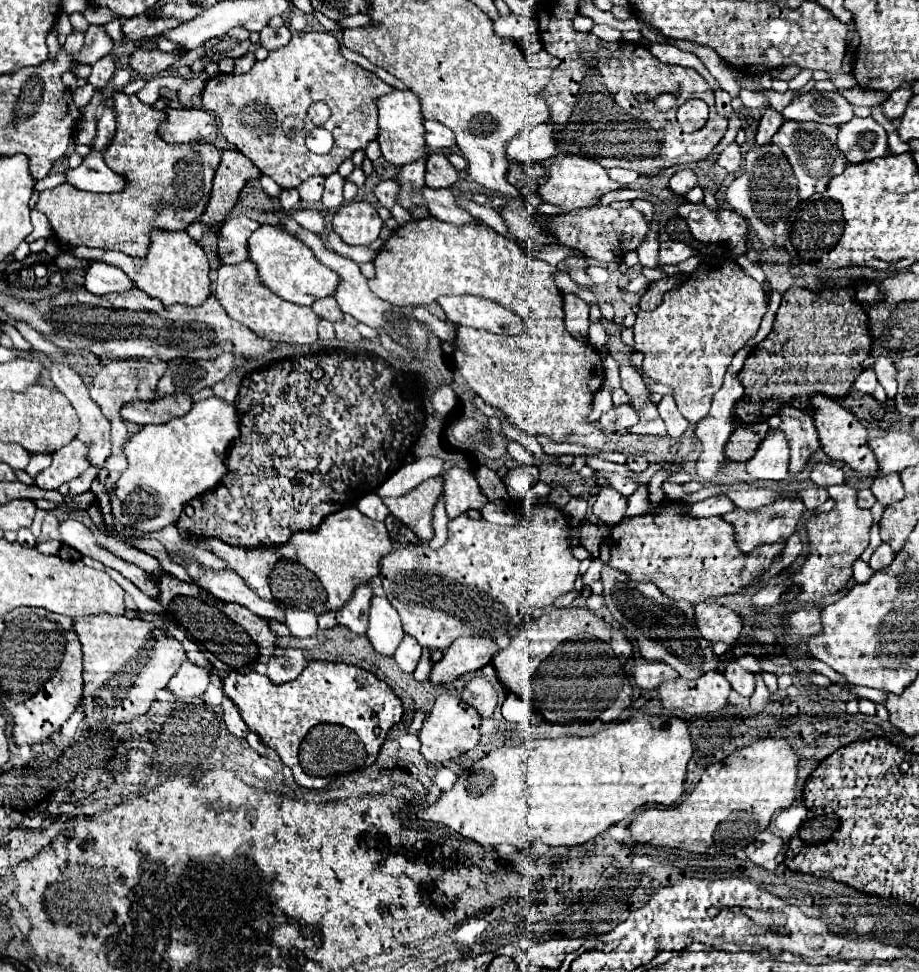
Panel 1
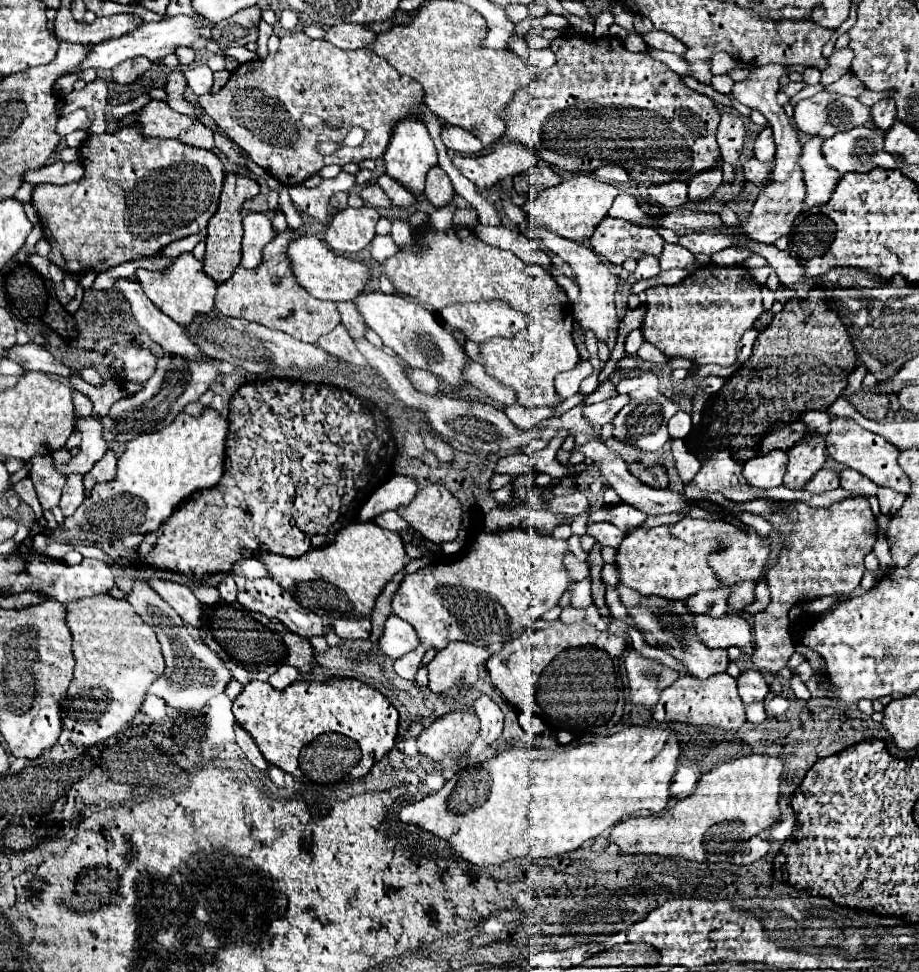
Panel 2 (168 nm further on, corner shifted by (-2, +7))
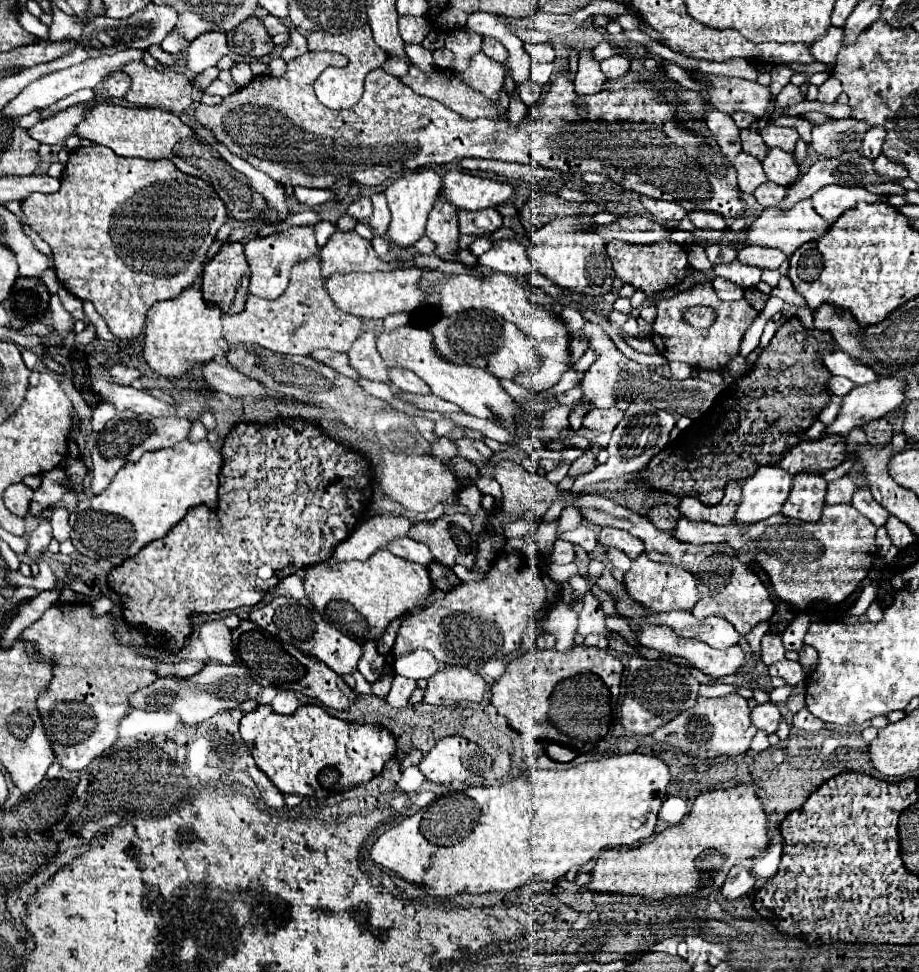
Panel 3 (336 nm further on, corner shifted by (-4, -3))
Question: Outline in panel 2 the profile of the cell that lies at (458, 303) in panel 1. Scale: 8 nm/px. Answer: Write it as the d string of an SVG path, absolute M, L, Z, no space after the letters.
M501 299L453 303L441 311L441 317L451 329L463 331L475 343L489 337L513 337L527 327L525 315Z

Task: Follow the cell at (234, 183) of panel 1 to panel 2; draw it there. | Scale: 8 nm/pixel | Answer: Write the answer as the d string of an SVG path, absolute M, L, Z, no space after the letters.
M227 173L225 175L225 183L223 183L223 191L219 197L219 207L213 213L213 217L209 219L207 225L207 253L205 253L205 273L209 277L213 277L215 281L227 281L227 277L231 277L233 269L239 265L241 259L241 205L243 201L255 197L259 193L259 183L253 181L247 175L239 175L239 173Z

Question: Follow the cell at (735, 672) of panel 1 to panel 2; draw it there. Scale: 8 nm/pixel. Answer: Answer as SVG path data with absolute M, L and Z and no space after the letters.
M755 669L741 671L737 677L737 687L739 687L739 697L743 699L745 705L765 699L765 695L769 691L769 685L765 683L763 675Z

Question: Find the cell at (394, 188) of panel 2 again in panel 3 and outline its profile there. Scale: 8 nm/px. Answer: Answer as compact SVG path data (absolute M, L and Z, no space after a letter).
M383 193L373 195L373 197L371 197L371 203L373 203L373 215L369 217L367 225L373 227L381 237L385 237L385 233L387 233L387 223L389 223L391 213L387 211L387 201L383 199Z

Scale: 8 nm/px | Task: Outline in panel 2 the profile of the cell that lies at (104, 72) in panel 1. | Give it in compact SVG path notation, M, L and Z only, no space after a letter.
M97 77L95 81L87 83L81 91L71 91L69 95L61 97L59 105L59 117L75 111L75 109L87 109L89 113L105 113L107 103L107 83Z

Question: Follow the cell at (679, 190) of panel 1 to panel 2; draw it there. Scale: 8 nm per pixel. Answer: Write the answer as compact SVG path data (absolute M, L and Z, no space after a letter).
M681 181L653 185L649 187L649 197L667 209L677 209L687 201L687 185Z

